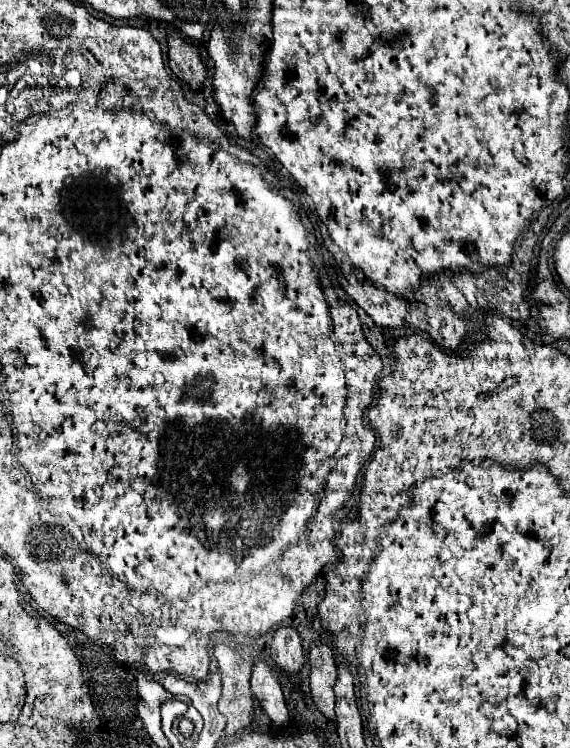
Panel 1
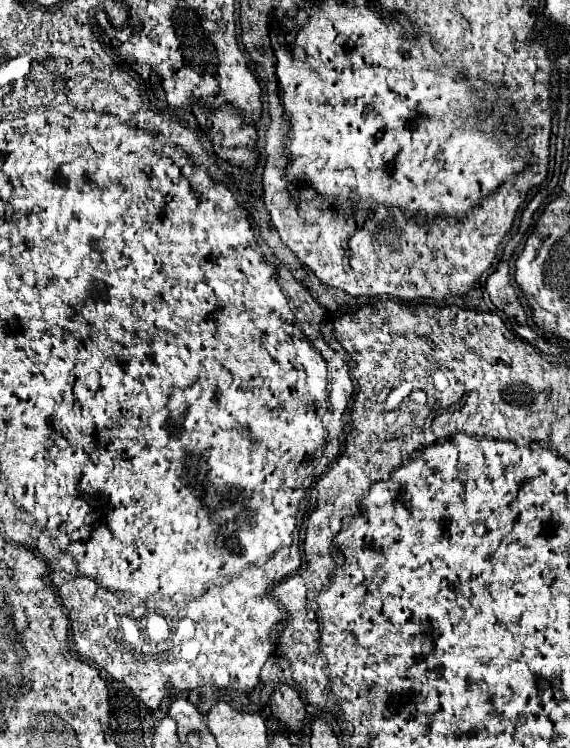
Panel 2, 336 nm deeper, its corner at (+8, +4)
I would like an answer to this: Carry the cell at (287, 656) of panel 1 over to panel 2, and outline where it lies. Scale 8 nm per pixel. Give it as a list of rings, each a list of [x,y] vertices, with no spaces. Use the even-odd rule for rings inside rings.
[[[278,685],[270,697],[270,707],[272,707],[274,717],[280,719],[280,723],[288,725],[292,731],[302,729],[306,711],[304,711],[304,703],[294,687]]]

